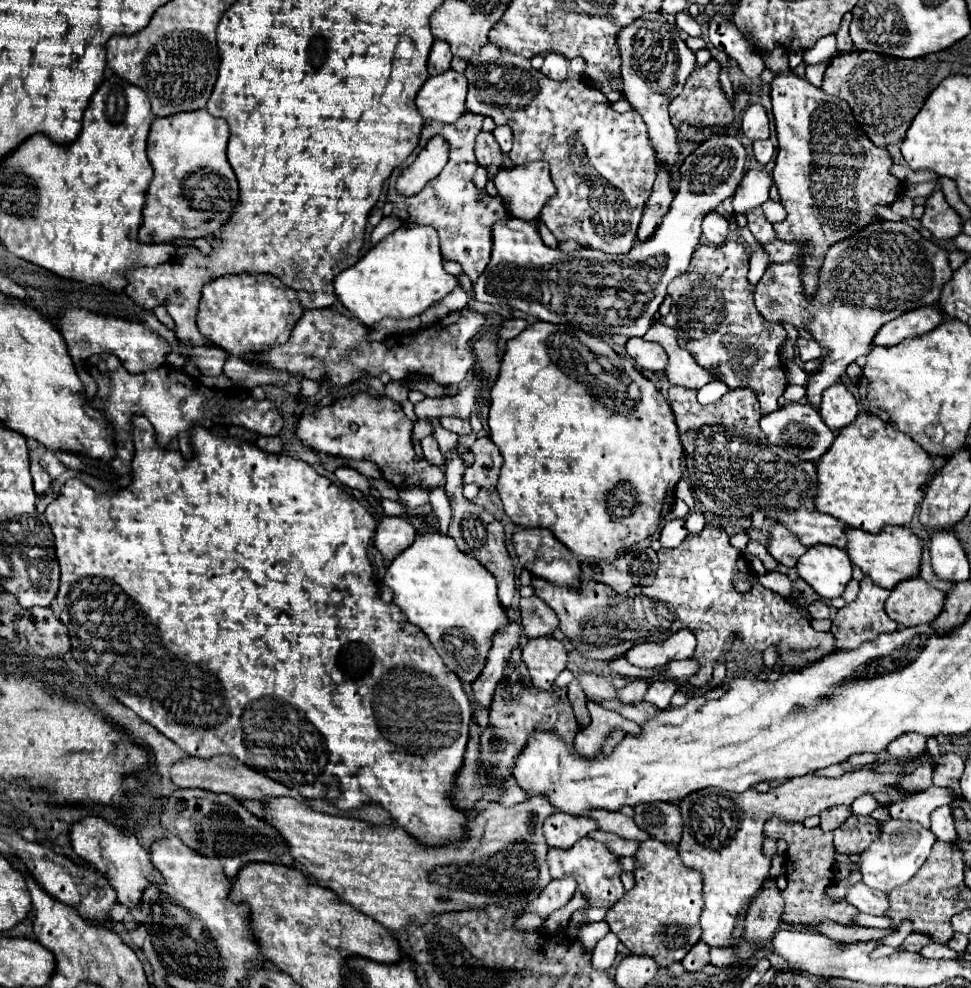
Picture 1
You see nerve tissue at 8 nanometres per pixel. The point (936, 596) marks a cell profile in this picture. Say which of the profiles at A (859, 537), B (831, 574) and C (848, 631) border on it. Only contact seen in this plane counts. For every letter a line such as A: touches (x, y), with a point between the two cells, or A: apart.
A: touches (903, 580)
B: apart
C: touches (887, 613)

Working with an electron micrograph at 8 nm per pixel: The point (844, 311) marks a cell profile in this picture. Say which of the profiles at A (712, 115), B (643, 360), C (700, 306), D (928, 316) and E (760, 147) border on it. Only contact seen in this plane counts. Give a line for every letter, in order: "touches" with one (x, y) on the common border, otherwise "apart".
A: apart
B: apart
C: touches (760, 312)
D: touches (899, 316)
E: apart

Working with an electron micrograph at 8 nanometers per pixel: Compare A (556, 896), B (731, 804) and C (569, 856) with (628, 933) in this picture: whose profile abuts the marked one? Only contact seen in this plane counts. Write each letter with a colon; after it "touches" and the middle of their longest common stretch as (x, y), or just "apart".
A: apart
B: touches (702, 887)
C: touches (618, 900)

